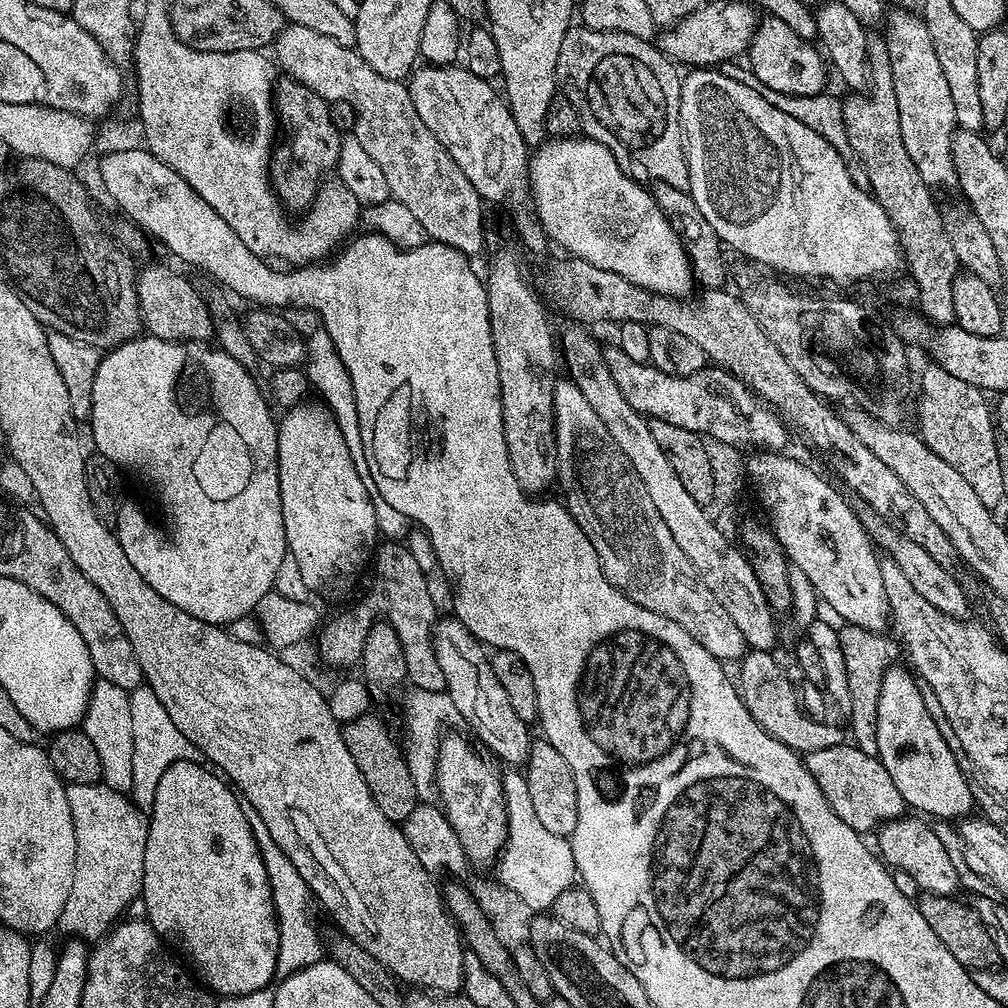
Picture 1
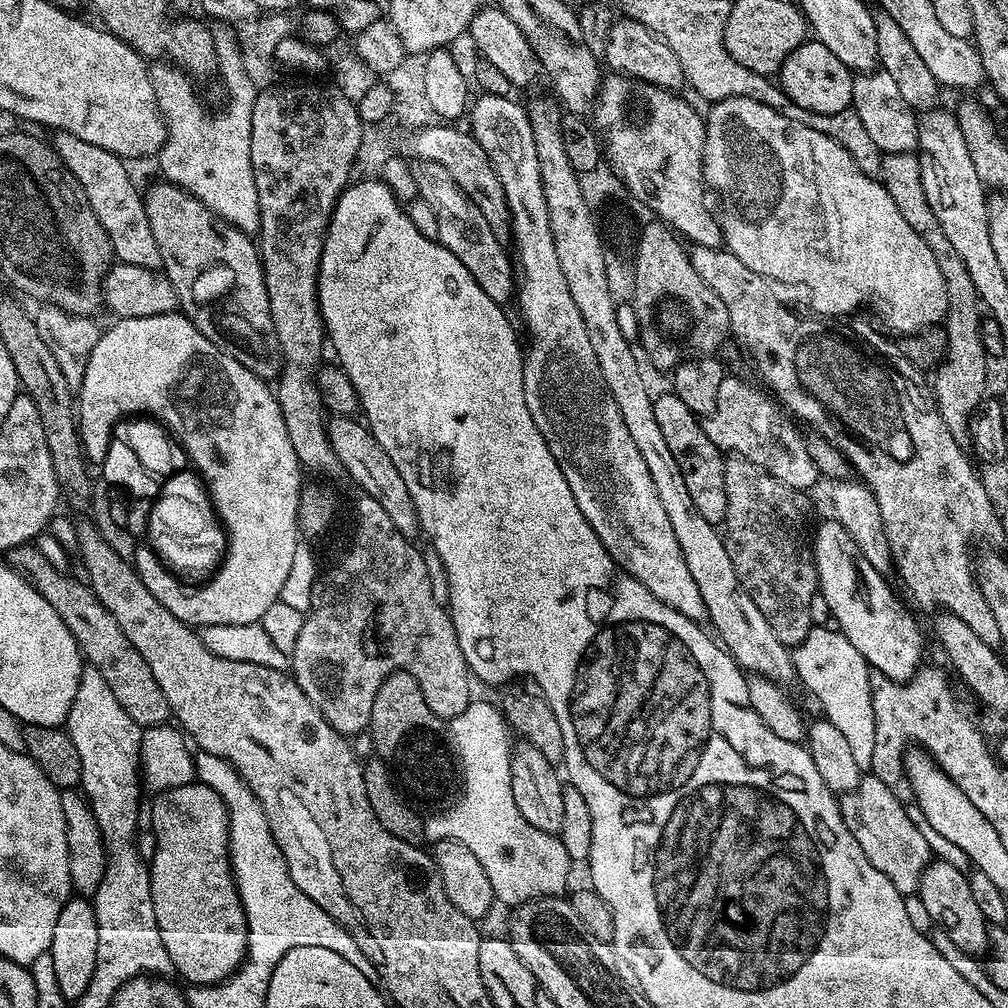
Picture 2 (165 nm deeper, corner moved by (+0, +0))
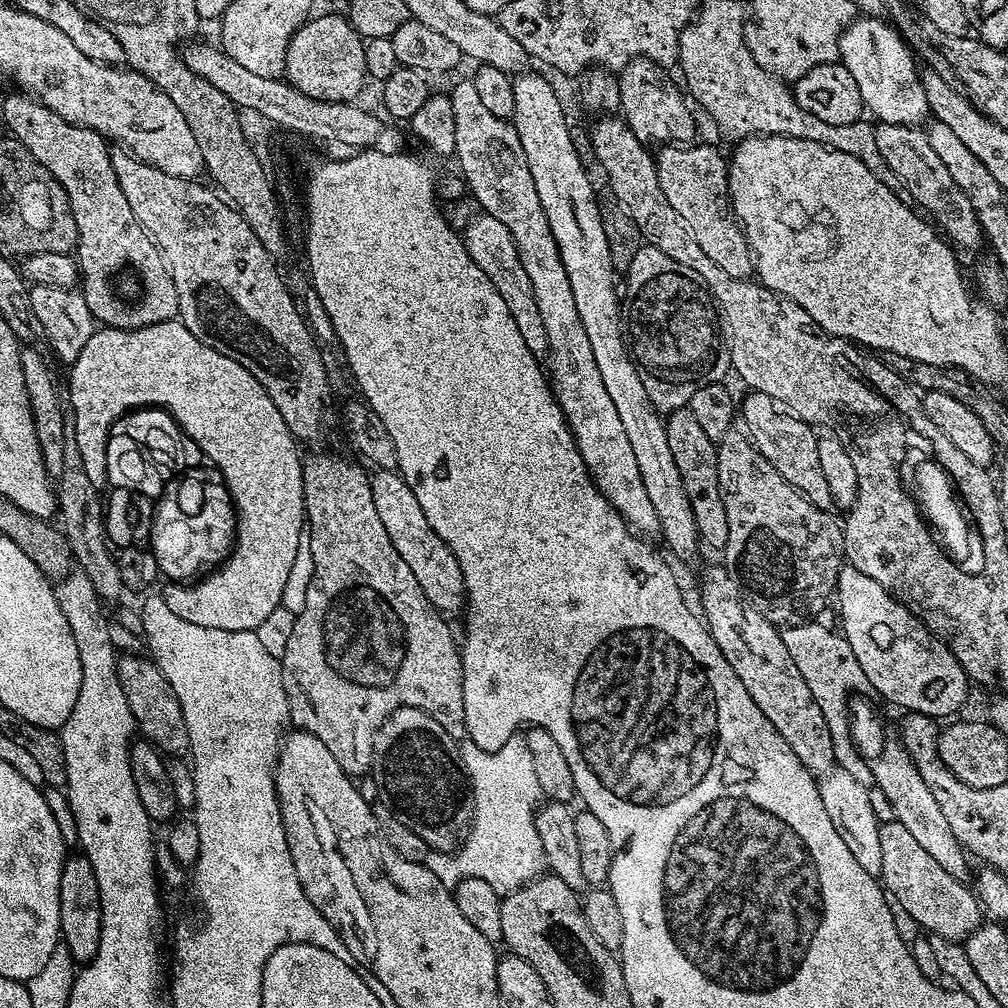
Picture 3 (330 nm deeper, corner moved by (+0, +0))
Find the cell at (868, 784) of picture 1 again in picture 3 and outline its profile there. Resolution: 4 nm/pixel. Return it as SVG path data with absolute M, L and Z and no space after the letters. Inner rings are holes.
M894 818L889 819L889 824L888 821L881 823L878 839L882 846L879 879L896 908L906 910L906 914L910 914L925 933L947 940L963 942L980 927L982 905L975 891L965 881L950 878L950 874L946 874L946 870L942 870L926 850L922 850L922 845L908 833L906 826Z

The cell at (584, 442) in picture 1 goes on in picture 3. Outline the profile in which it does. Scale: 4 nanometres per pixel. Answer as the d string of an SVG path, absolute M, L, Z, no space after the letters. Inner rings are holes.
M471 79L458 81L450 89L450 95L454 106L454 159L460 163L458 168L468 184L470 195L481 203L487 215L498 218L498 222L502 222L502 226L510 230L514 246L518 250L518 258L522 266L526 266L526 278L530 278L530 286L534 286L534 302L538 302L538 314L542 314L542 326L546 326L546 375L552 395L556 397L568 429L572 431L576 448L582 454L582 462L588 475L596 483L597 490L608 499L610 506L614 506L614 510L618 510L618 514L633 532L659 533L658 514L654 514L654 506L646 495L646 486L642 486L642 474L638 474L638 462L634 459L634 450L630 447L626 429L622 426L618 410L602 382L598 366L594 363L594 354L590 341L586 338L582 318L578 318L578 310L574 306L570 280L566 278L566 268L562 266L562 258L558 254L558 242L554 242L554 234L550 234L550 222L546 222L546 210L542 210L542 202L538 202L538 190L534 190L534 178L530 178L530 166L526 166L526 154L522 150L522 142L518 142L516 128L511 120L494 118L494 114L486 110L486 105L474 91Z

